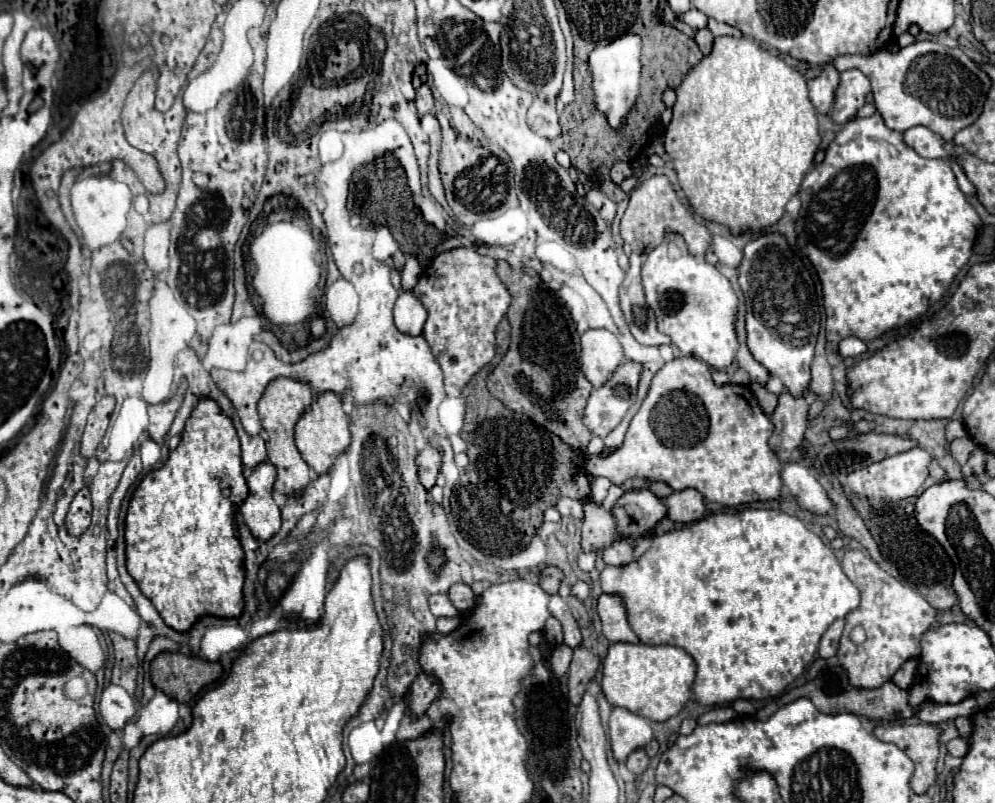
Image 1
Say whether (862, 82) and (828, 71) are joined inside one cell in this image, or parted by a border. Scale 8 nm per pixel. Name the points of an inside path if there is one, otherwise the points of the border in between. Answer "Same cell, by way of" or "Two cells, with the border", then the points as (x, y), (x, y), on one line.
Two cells, with the border (827, 117), (828, 113), (831, 111), (831, 108), (833, 107), (837, 86), (839, 86), (840, 84), (840, 73)

